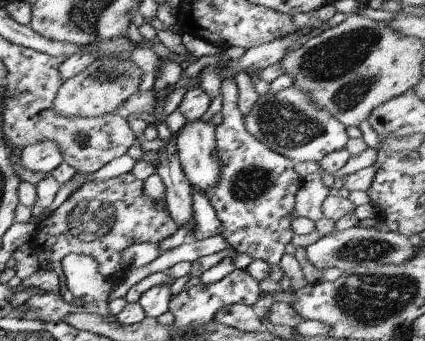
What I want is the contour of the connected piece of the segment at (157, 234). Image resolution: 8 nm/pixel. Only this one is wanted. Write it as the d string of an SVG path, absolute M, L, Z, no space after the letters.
M124 173L113 179L106 181L88 181L81 187L78 187L68 199L59 207L56 207L47 219L42 219L36 224L36 232L33 238L28 242L31 249L34 250L34 255L38 259L38 268L42 271L54 271L59 280L60 295L68 303L71 303L71 295L67 288L62 284L64 277L61 271L61 260L68 253L76 253L92 257L98 265L98 273L106 279L119 280L123 276L123 272L127 269L120 255L122 251L130 245L140 244L143 242L158 244L163 239L173 235L178 227L172 222L166 212L163 201L152 201L150 197L146 197L142 193L143 180L137 179L134 173Z

